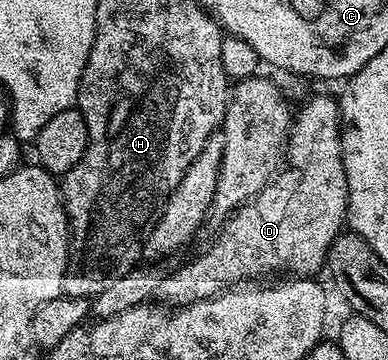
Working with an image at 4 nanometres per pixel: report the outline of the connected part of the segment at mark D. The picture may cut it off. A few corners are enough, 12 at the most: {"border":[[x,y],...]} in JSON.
{"border":[[297,109],[285,167],[206,252],[163,275],[171,309],[314,278],[350,200],[342,110]]}

